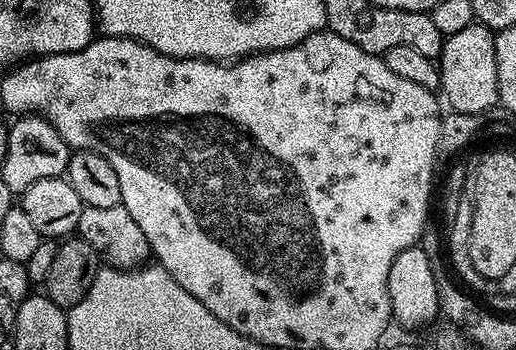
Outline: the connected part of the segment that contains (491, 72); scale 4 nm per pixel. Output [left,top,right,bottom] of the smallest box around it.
[439,21,499,115]

